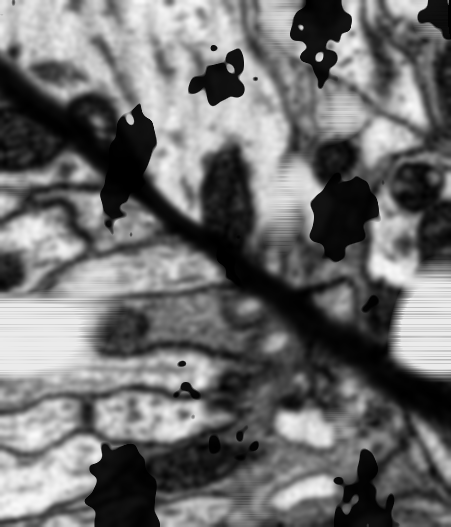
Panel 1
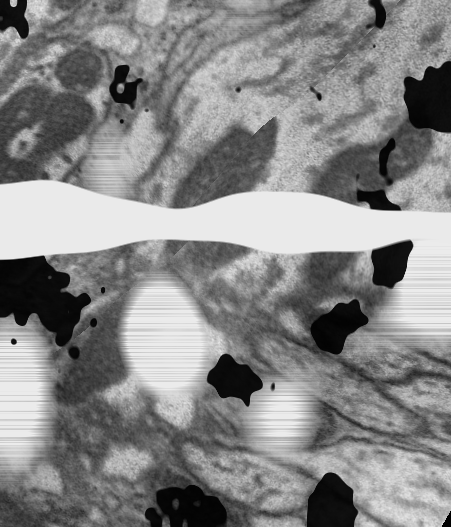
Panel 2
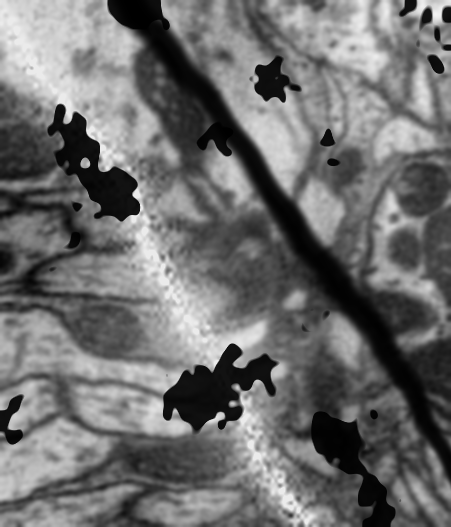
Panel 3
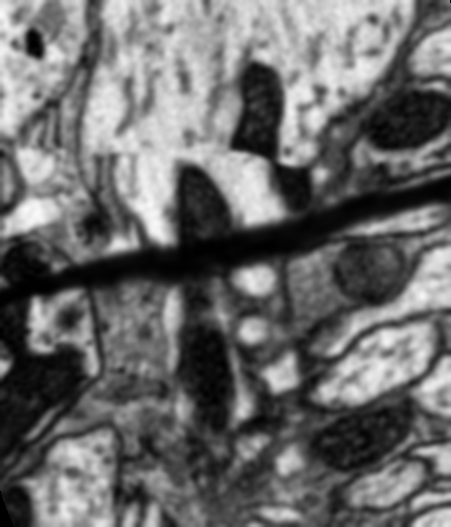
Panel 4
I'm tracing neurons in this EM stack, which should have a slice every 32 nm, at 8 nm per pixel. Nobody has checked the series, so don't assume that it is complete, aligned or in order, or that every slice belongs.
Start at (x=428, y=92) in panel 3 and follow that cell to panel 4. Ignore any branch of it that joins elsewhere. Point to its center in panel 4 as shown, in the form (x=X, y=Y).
(x=8, y=186)

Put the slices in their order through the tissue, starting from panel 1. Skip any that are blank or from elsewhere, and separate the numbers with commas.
1, 3, 4, 2

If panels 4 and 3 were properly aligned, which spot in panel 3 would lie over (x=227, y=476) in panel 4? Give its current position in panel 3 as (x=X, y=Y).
(x=332, y=473)

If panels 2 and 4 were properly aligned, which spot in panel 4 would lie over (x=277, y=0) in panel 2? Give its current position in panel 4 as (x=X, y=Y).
(x=75, y=47)

